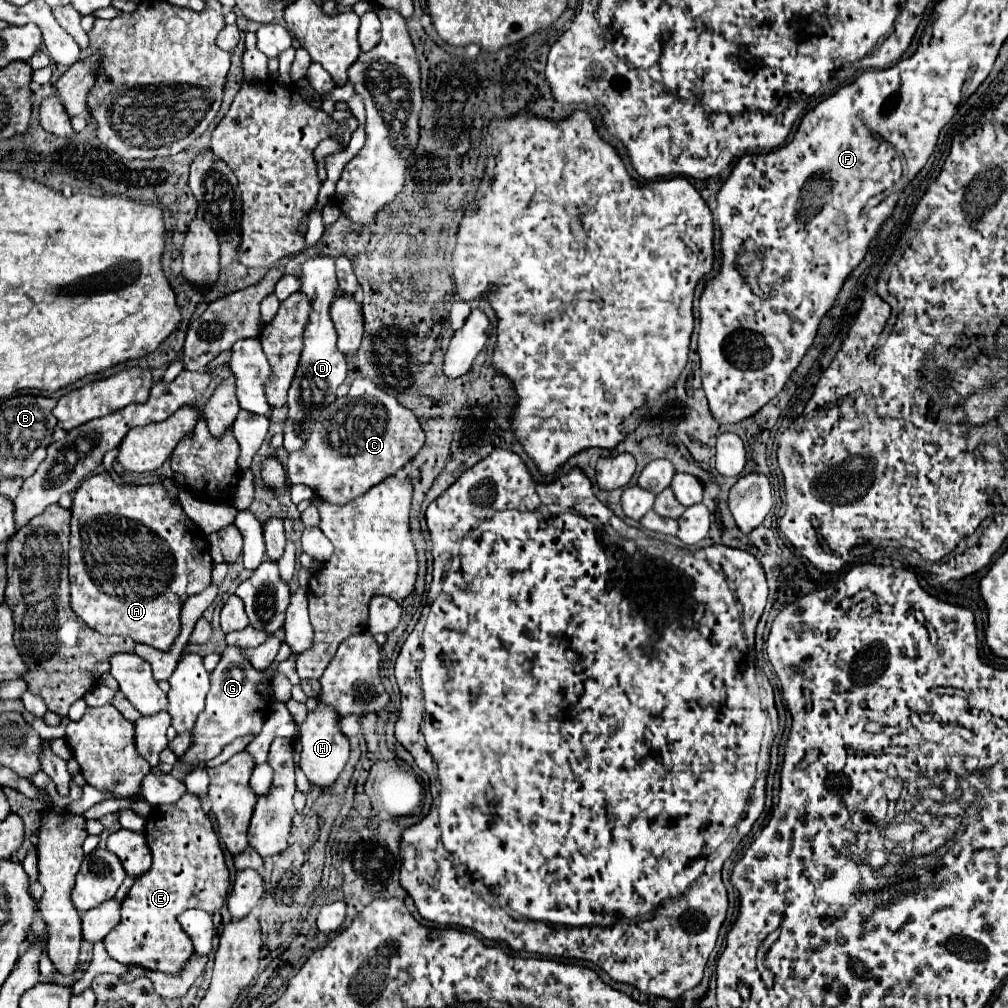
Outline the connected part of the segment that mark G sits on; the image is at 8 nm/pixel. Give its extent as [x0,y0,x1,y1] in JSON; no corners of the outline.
[180,646,270,764]

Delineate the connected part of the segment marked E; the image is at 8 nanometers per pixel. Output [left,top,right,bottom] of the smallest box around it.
[104,792,230,976]

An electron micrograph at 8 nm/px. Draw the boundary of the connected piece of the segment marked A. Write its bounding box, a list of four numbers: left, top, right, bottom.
[70,472,212,650]

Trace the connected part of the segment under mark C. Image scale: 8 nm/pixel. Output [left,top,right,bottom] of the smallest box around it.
[286,378,426,504]

